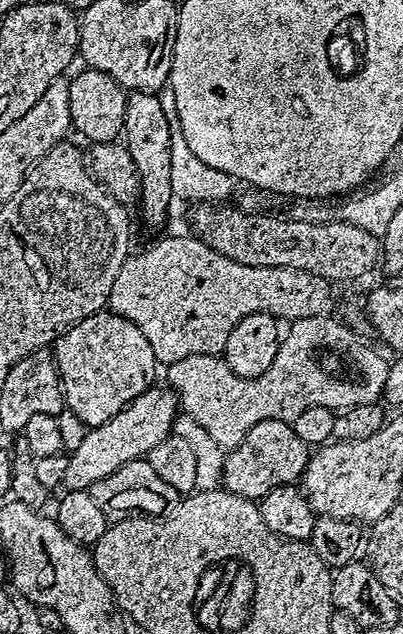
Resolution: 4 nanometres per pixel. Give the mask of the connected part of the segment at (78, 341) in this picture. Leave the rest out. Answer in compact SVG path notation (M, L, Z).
M111 311L93 313L71 327L52 346L54 365L62 381L62 399L86 427L108 423L132 399L155 384L156 360L143 331Z

